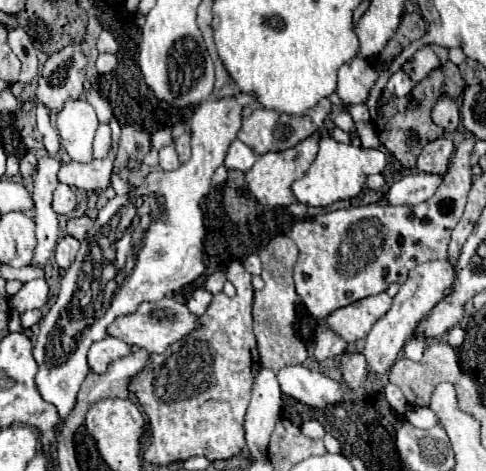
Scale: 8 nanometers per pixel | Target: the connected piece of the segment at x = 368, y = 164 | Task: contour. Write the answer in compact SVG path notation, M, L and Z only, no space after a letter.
M322 138L316 160L310 170L292 184L292 192L298 202L308 206L330 206L338 200L354 198L360 194L368 174L380 174L386 166L386 156L374 148L362 148L354 144L342 144L334 138Z

